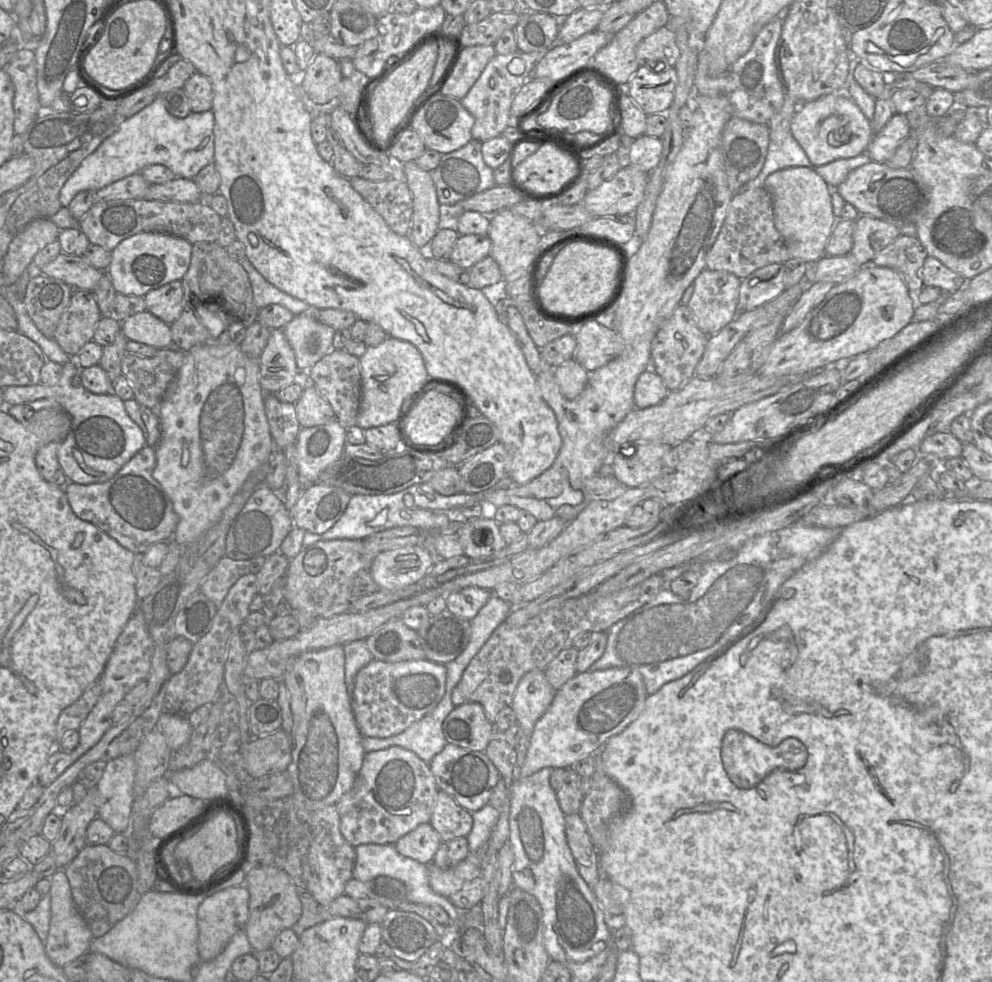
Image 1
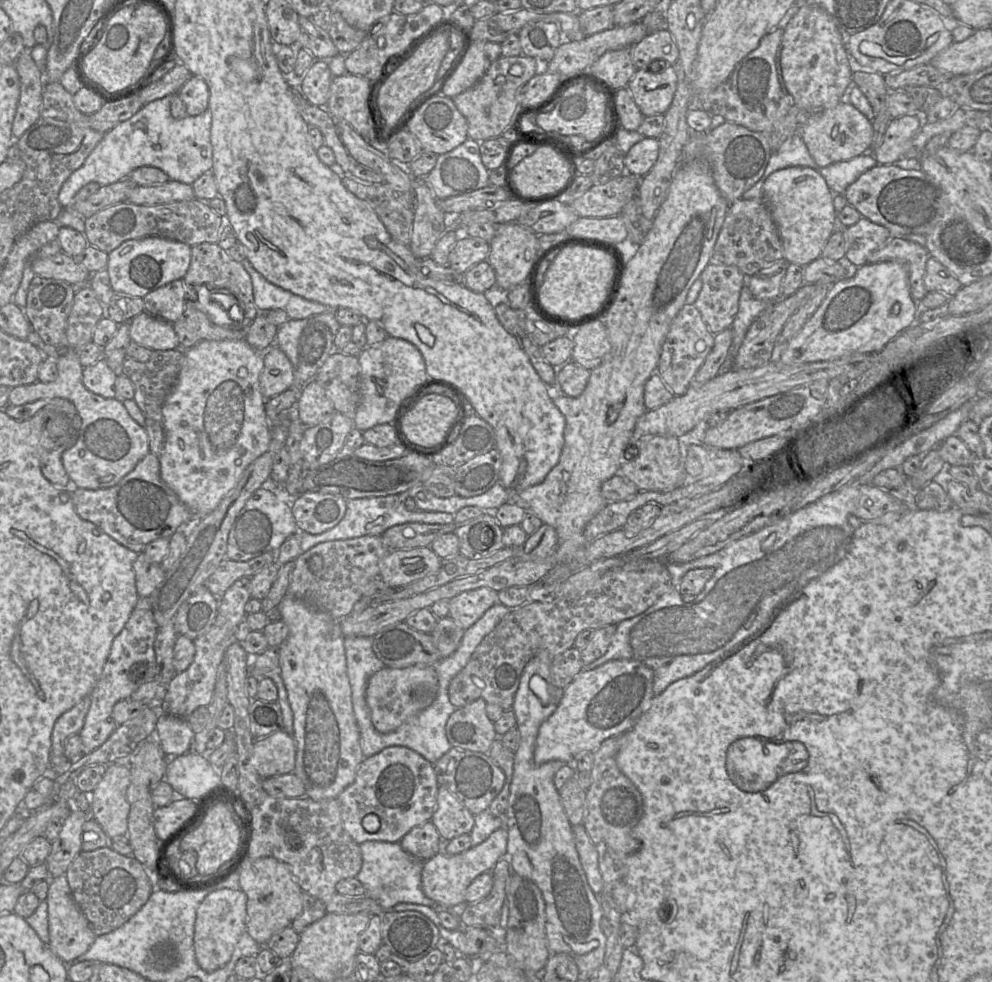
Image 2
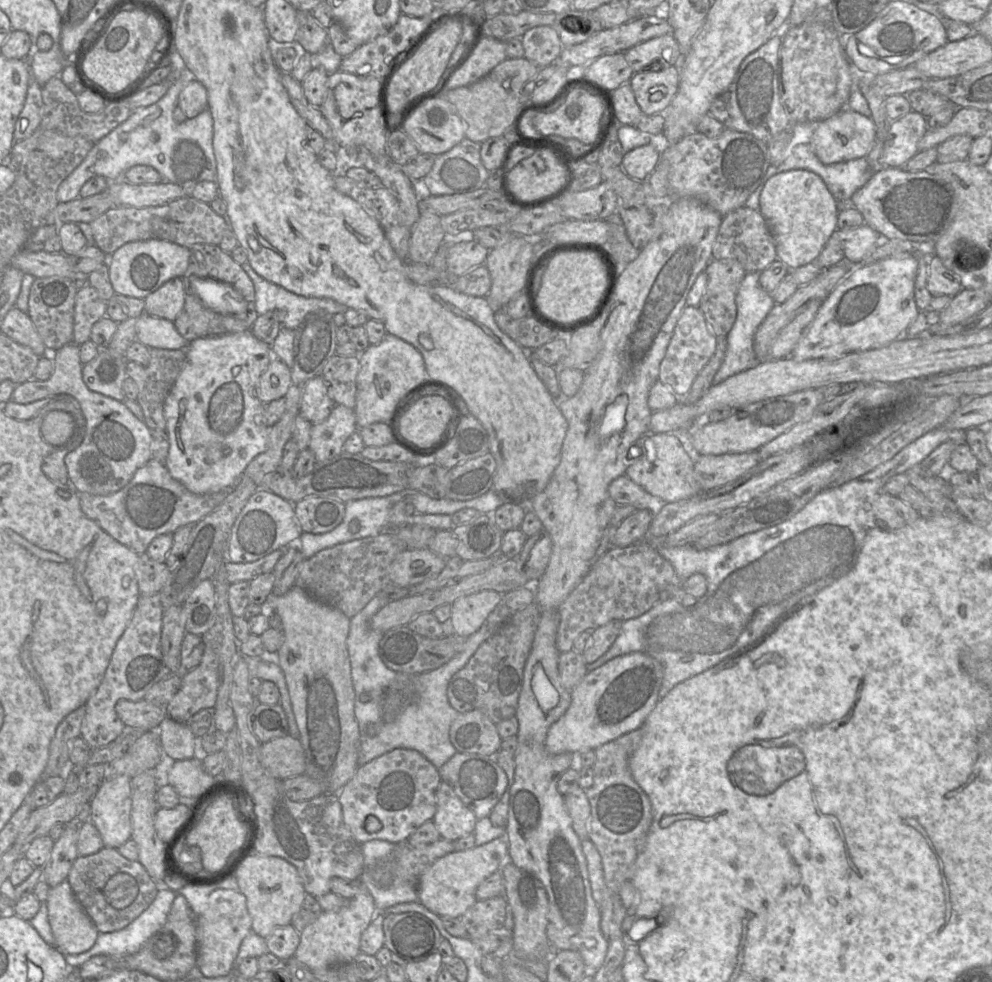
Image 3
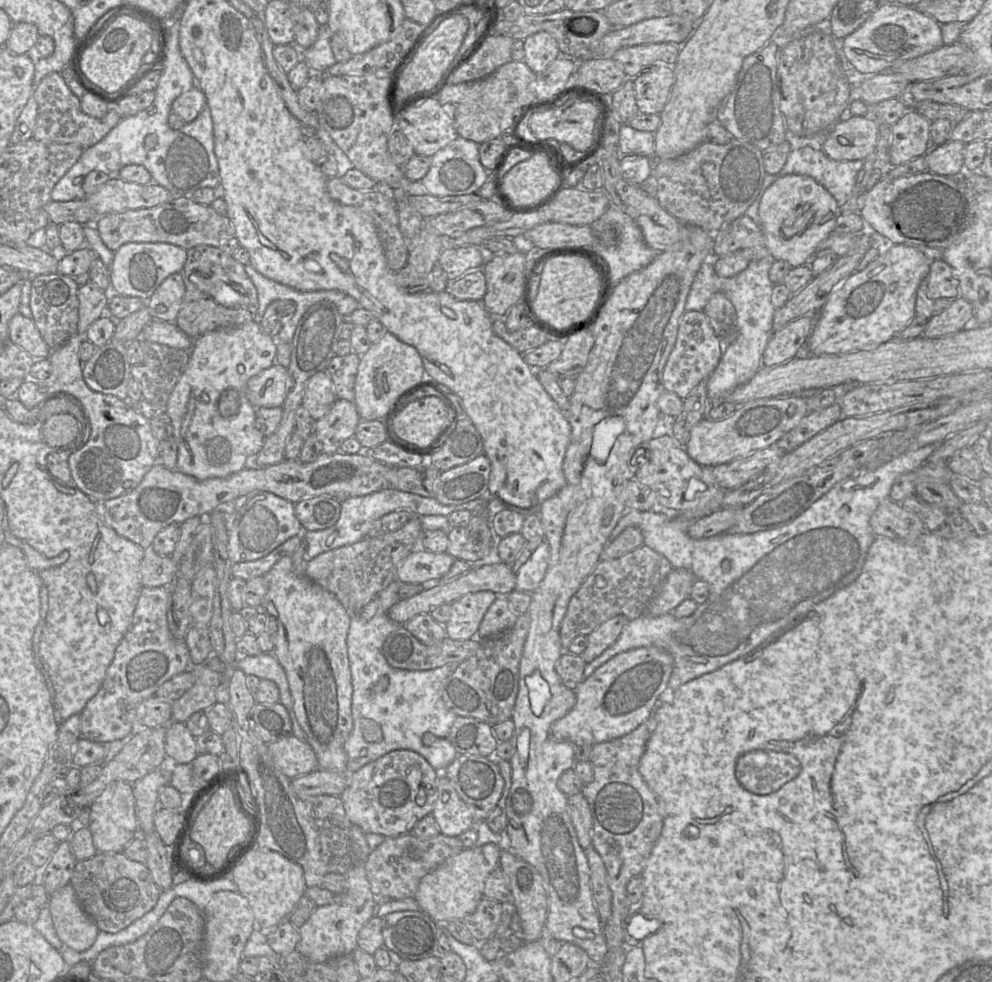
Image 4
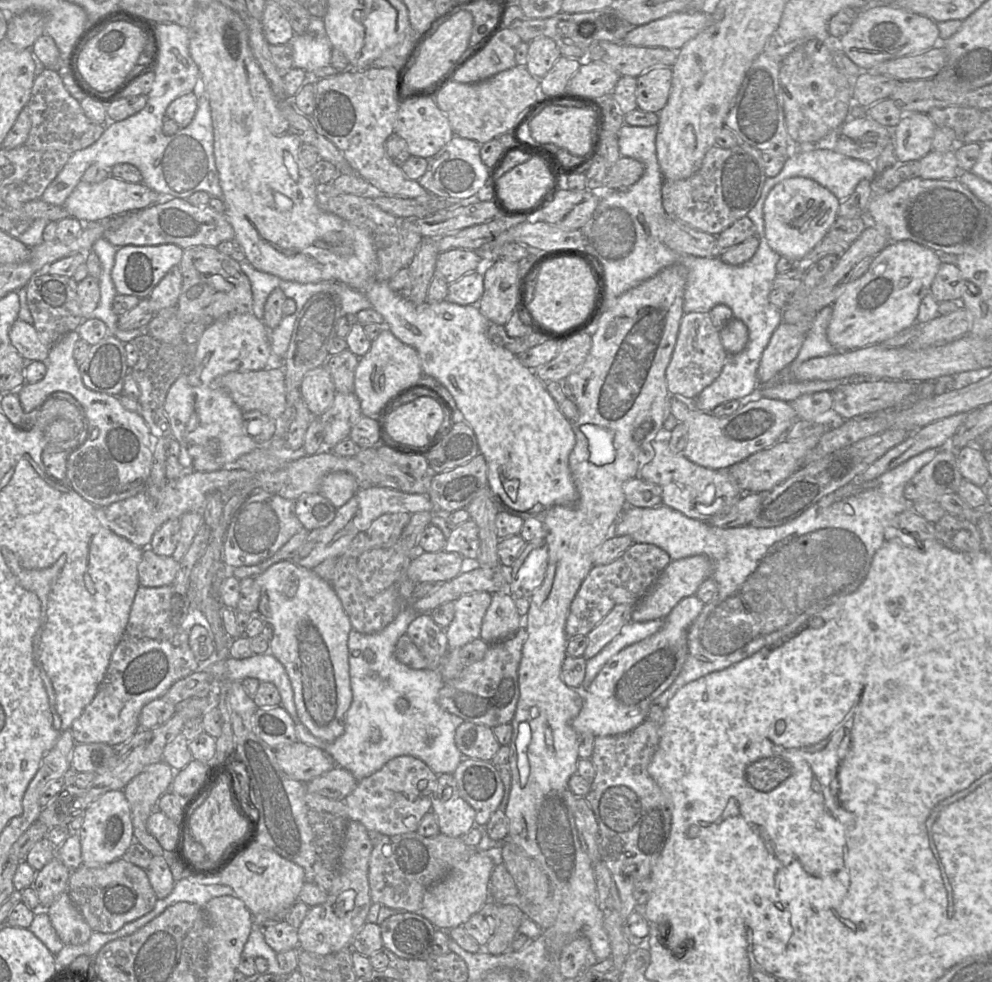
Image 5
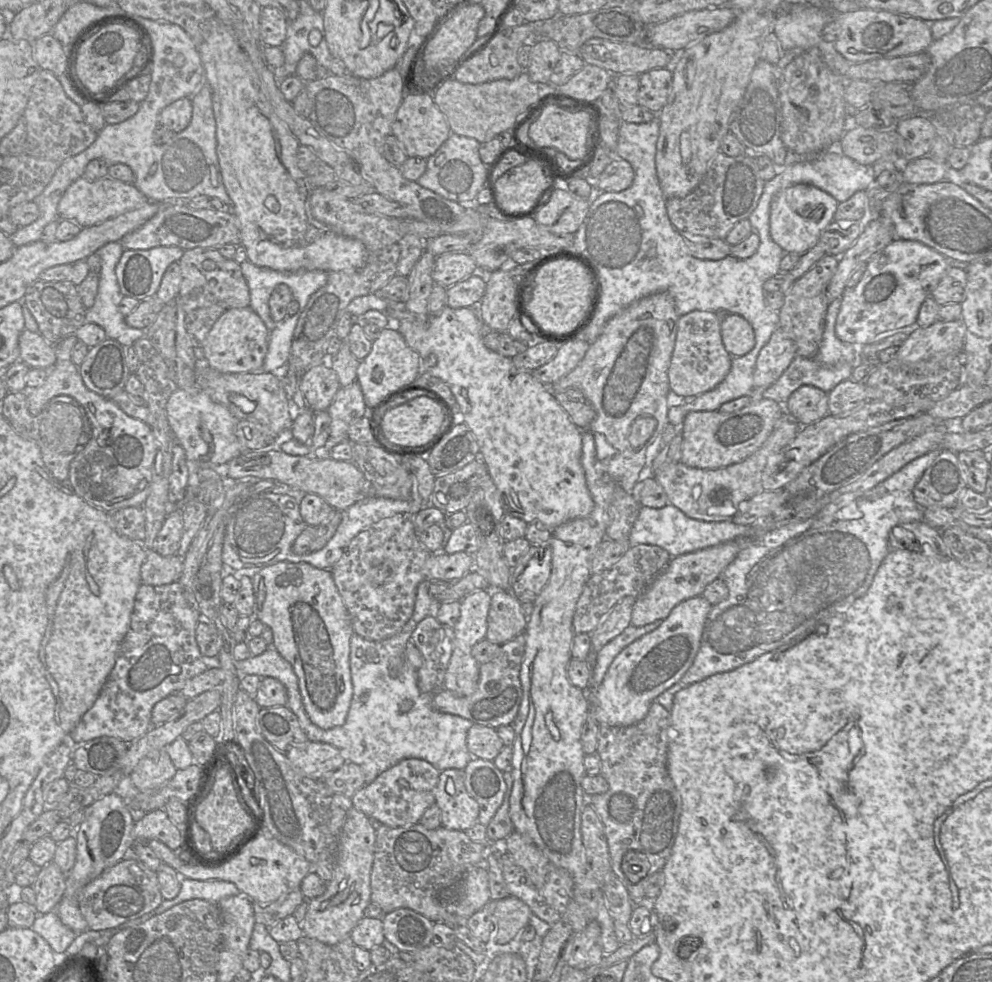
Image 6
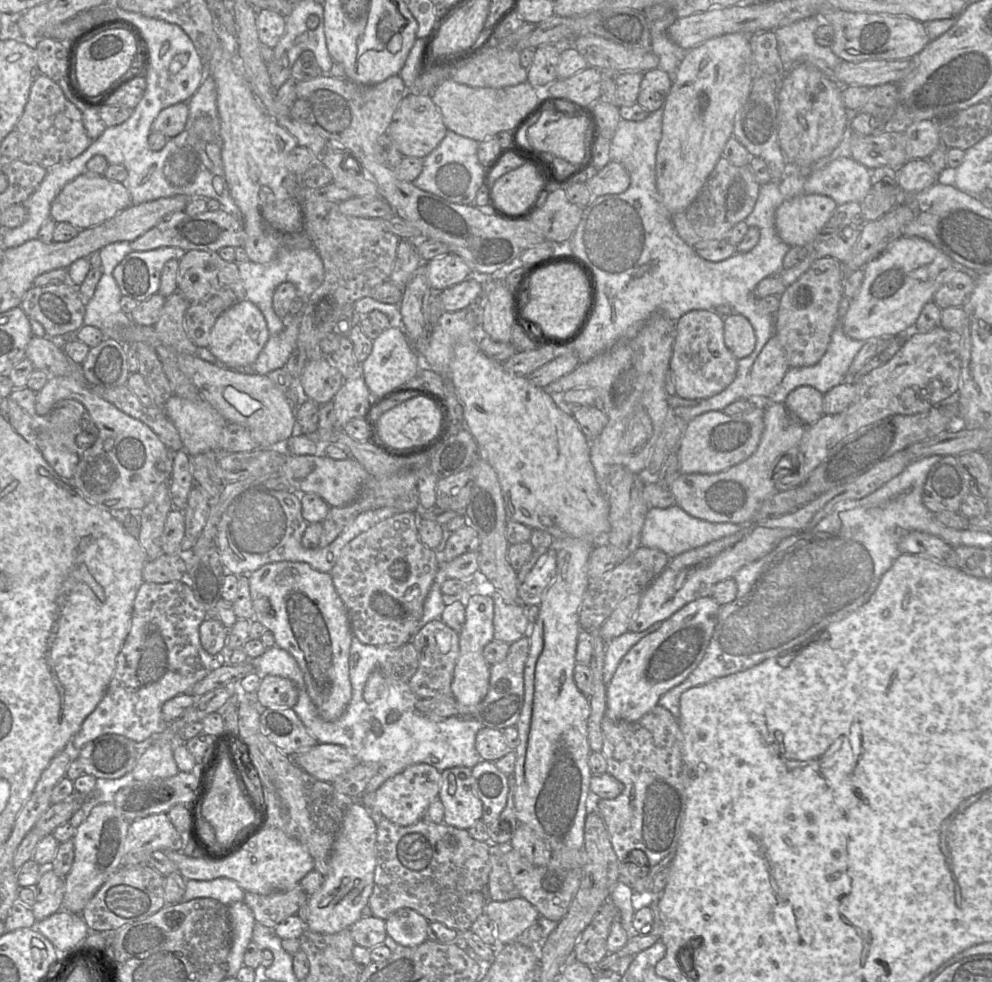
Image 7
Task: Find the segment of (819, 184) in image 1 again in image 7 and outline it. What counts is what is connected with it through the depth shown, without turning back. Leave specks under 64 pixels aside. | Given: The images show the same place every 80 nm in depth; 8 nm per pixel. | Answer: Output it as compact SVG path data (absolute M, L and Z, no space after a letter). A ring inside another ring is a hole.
M800 195L784 201L775 213L775 228L790 247L810 247L837 208L827 196Z

